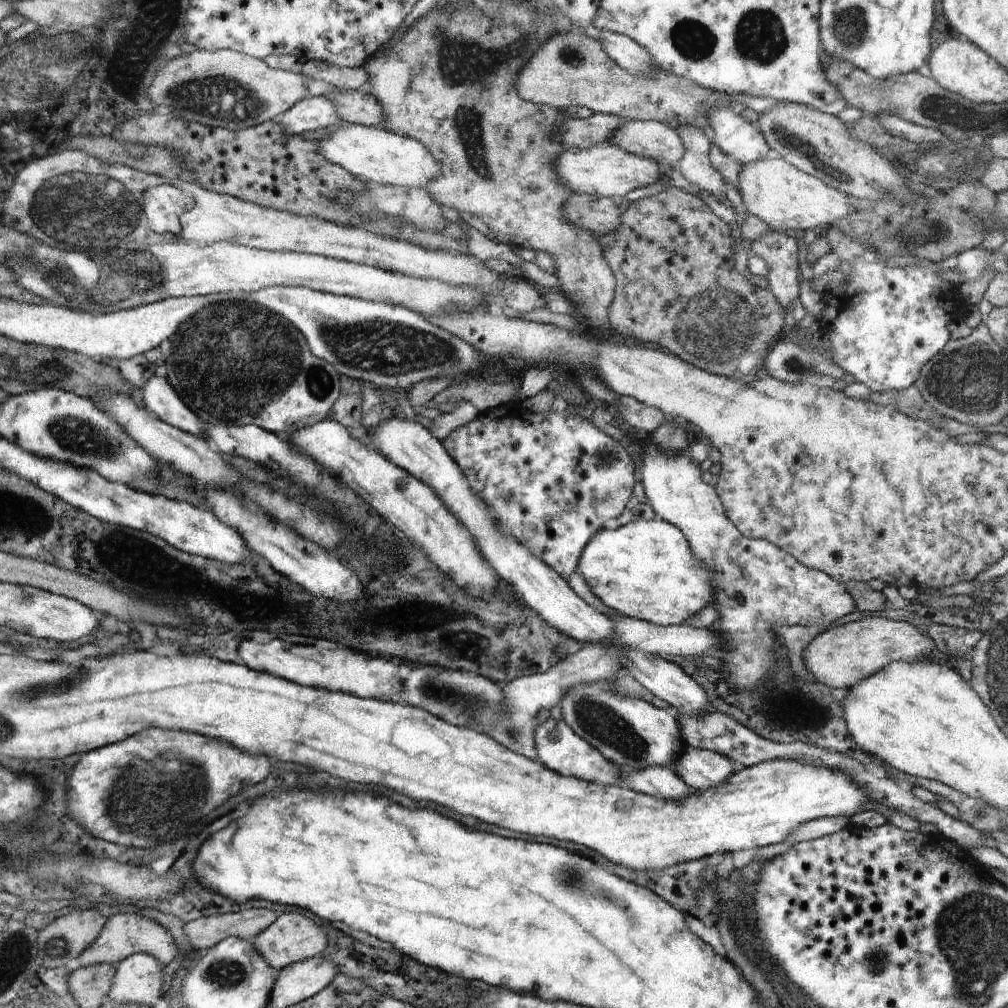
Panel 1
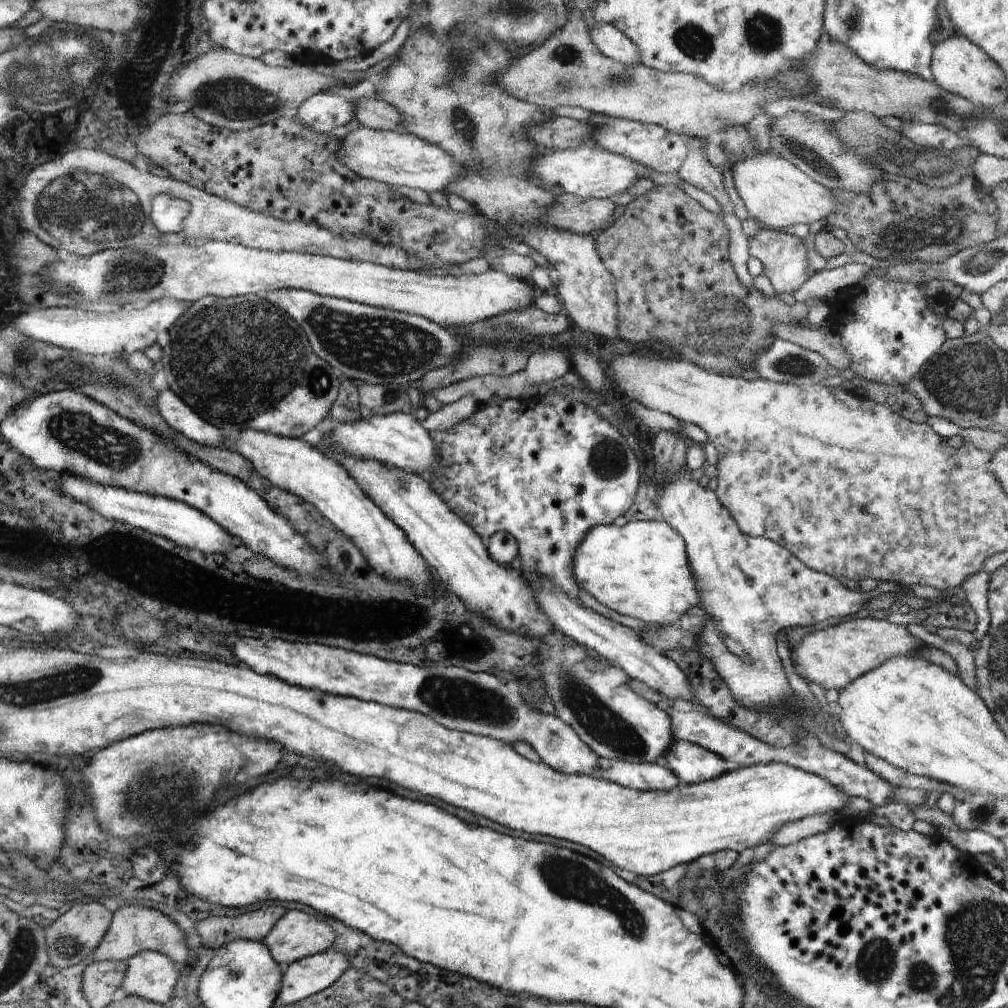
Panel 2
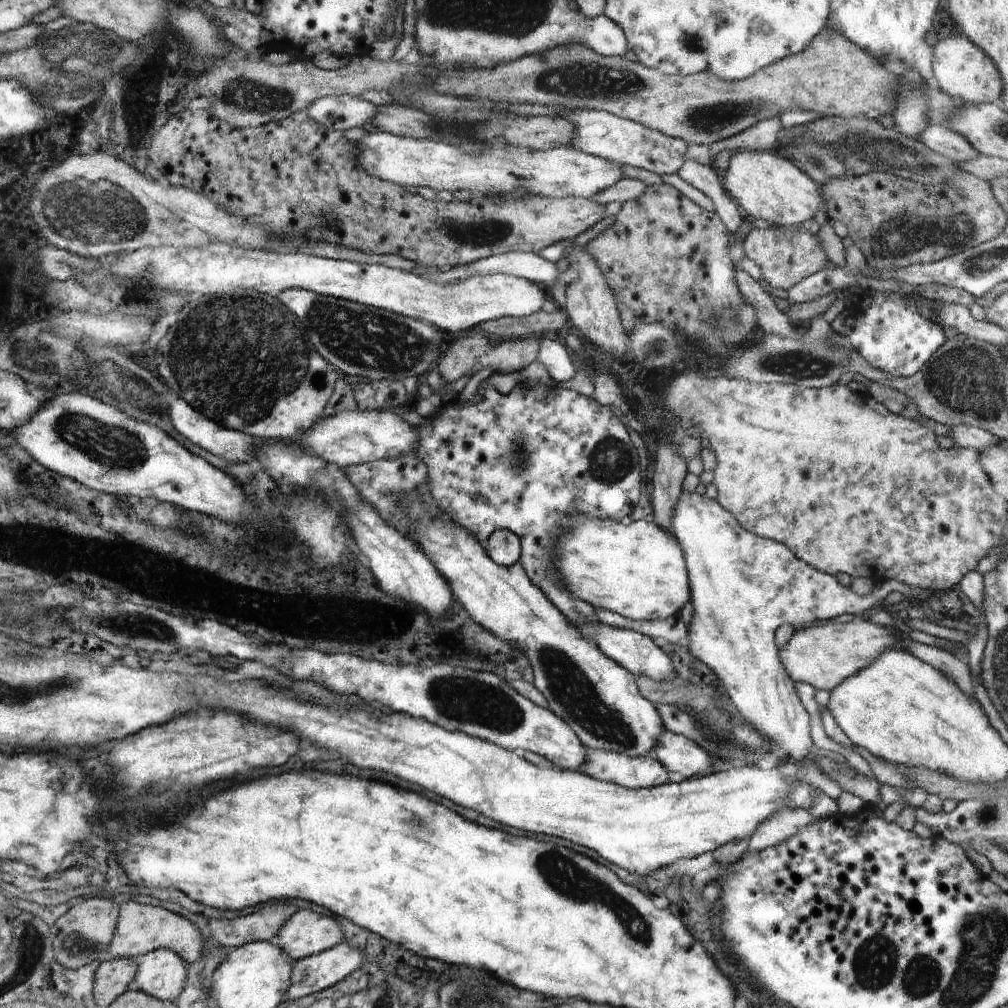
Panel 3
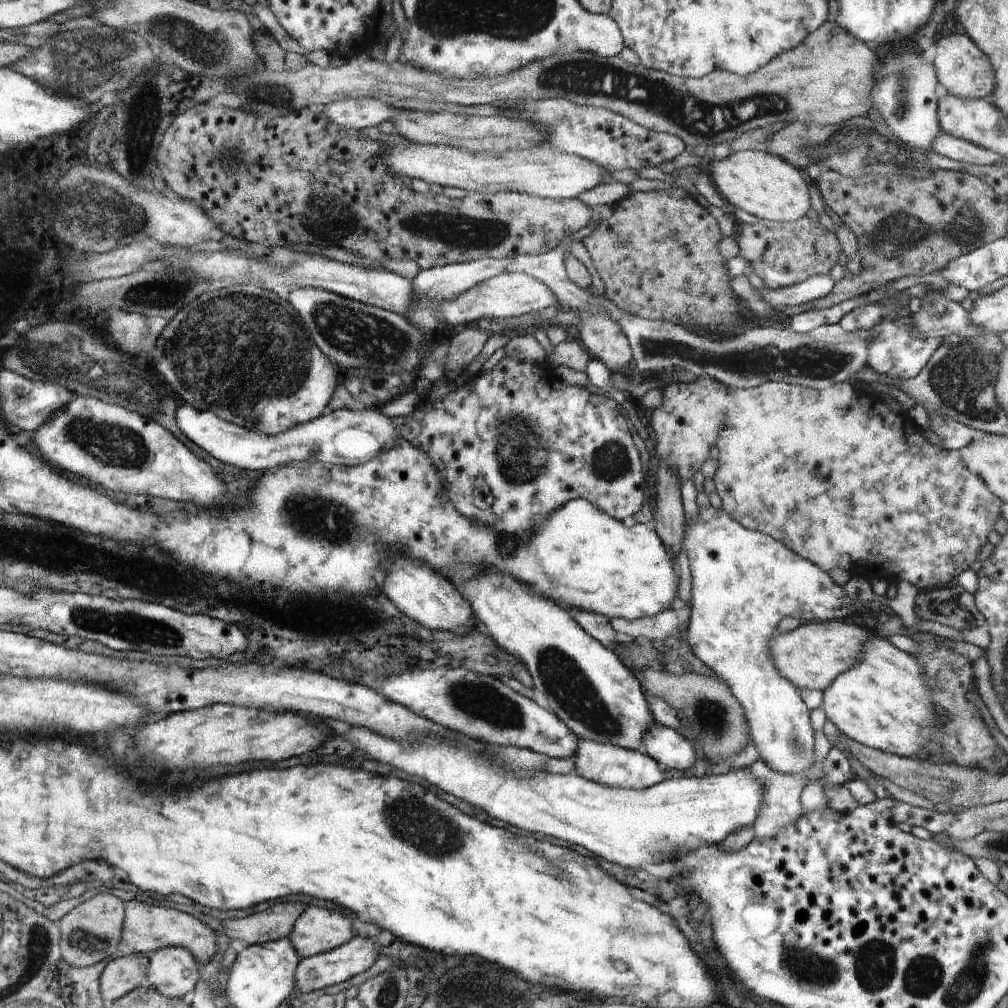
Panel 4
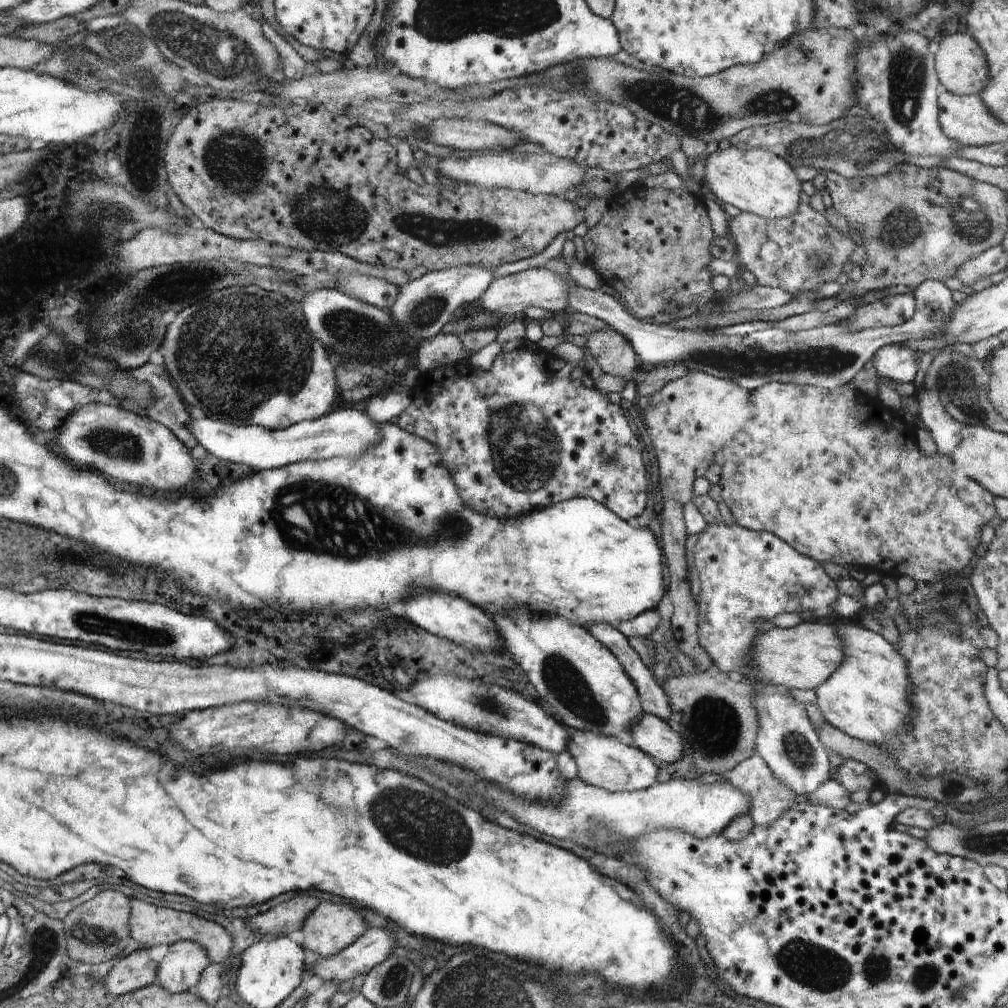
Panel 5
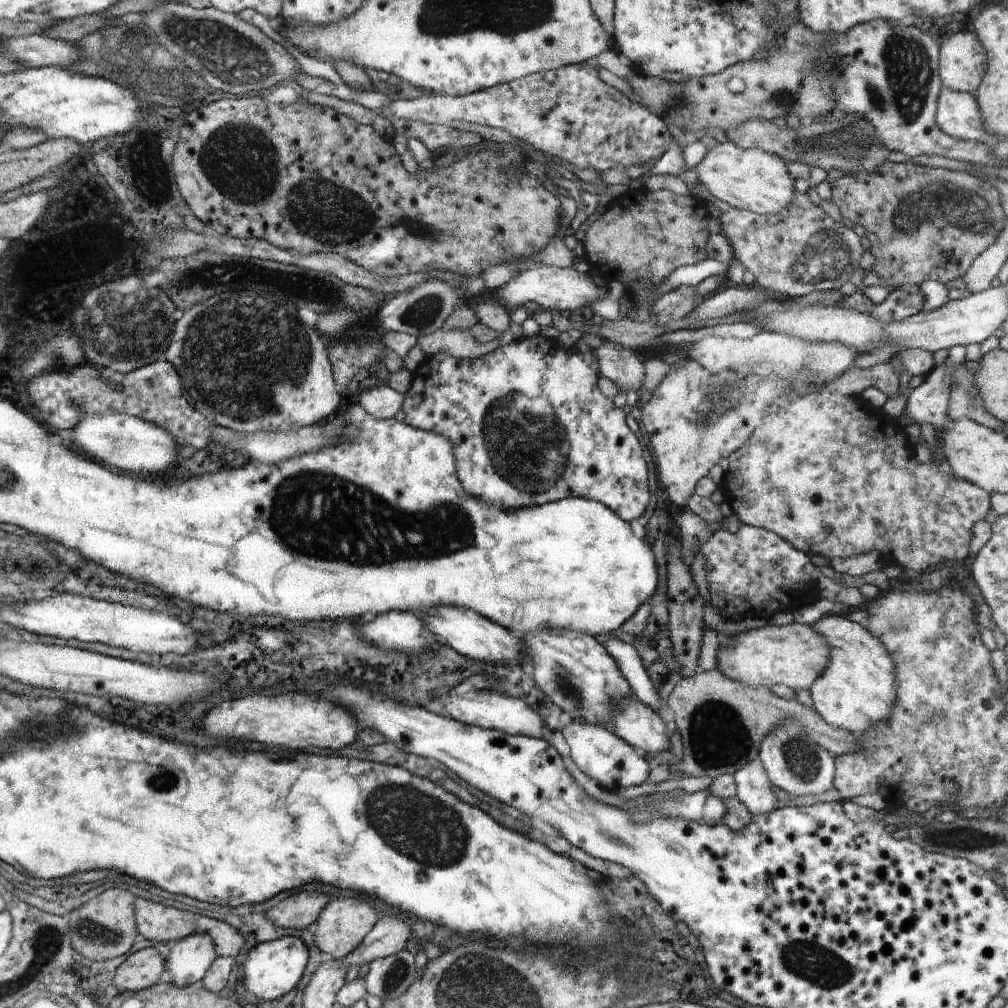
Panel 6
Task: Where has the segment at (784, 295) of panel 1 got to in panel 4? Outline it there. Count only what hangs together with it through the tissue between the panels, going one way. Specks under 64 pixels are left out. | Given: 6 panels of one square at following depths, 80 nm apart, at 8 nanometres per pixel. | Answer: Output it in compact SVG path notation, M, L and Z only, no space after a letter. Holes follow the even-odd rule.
M808 215L795 221L769 221L758 218L754 223L739 224L739 251L752 267L753 272L762 279L766 287L781 289L800 284L807 278L816 275L830 274L834 266L838 266L839 258L842 256L842 238L838 234L824 228L820 222L814 222Z

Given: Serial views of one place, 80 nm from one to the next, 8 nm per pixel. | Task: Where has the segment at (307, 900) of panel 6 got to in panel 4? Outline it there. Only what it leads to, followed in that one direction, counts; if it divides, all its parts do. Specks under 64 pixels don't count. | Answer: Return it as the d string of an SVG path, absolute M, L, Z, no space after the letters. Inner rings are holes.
M282 902L261 912L224 922L226 934L233 941L255 945L289 937L296 919L308 907L303 902Z

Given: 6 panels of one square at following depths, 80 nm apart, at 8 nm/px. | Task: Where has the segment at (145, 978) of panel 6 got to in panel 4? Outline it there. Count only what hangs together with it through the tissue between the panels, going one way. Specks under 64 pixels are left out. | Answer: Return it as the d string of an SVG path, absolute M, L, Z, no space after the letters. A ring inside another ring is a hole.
M132 952L110 961L99 980L102 998L114 1002L132 993L146 978L148 970L149 958L142 953Z

